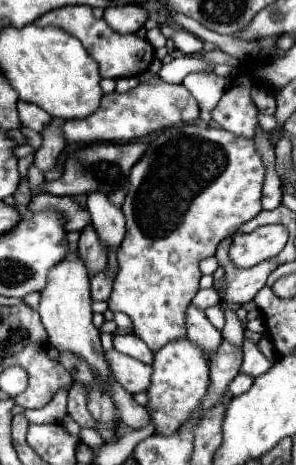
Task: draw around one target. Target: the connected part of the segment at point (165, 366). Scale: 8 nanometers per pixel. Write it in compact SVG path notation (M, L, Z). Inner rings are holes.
M180 339L180 343L170 343L156 353L152 363L152 385L148 391L146 409L152 417L158 435L172 435L189 419L194 408L199 408L206 391L210 389L208 379L208 361L202 353L188 343L188 339Z

